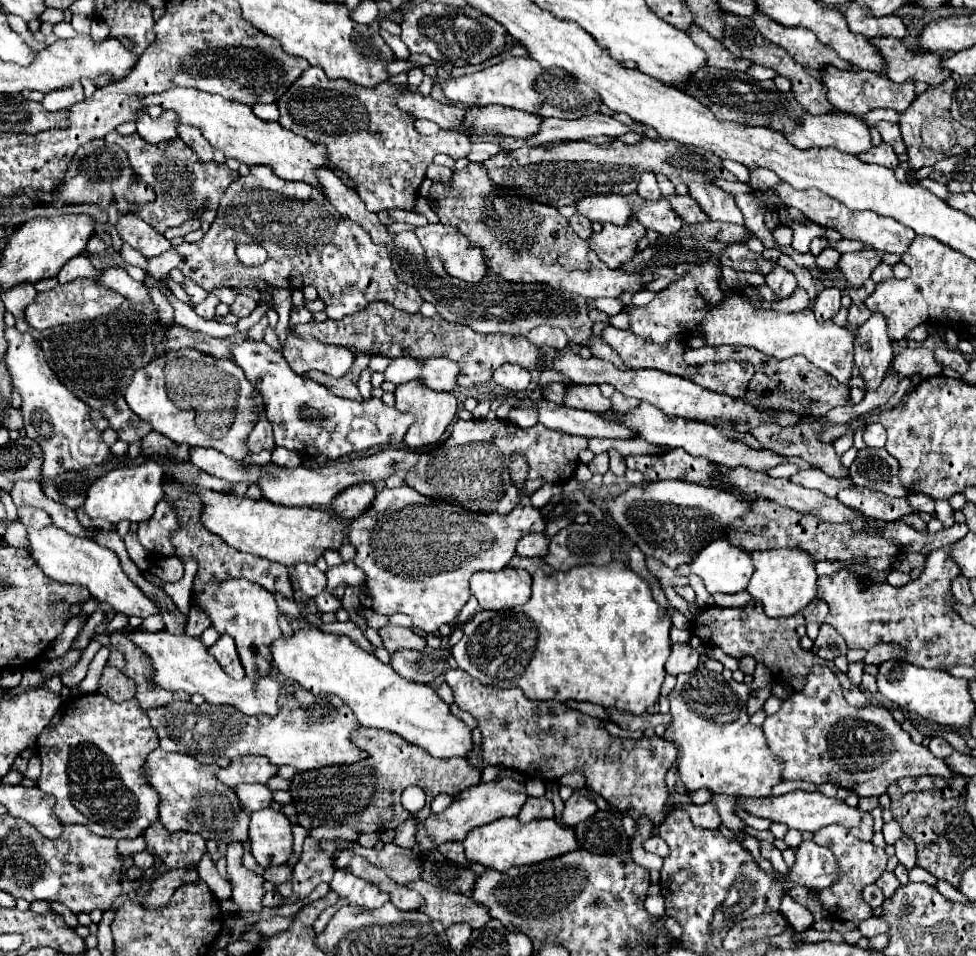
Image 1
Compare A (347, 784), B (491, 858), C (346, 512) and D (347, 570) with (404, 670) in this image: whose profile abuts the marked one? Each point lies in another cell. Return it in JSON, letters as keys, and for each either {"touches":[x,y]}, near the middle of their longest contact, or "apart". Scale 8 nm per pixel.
{"A":"apart","B":"apart","C":"apart","D":"apart"}

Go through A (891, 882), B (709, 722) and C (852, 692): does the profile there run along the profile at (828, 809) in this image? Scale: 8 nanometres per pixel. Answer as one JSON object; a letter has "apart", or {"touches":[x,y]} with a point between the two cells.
{"A":"apart","B":{"touches":[753,797]},"C":"apart"}

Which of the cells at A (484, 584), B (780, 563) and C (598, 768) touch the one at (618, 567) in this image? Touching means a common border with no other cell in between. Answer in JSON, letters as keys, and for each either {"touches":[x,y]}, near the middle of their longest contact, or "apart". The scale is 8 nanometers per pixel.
{"A":{"touches":[513,606]},"B":"apart","C":{"touches":[507,688]}}

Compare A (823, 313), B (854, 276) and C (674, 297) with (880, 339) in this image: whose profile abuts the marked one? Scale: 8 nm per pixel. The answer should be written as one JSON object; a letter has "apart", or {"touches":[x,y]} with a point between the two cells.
{"A":"apart","B":"apart","C":{"touches":[853,350]}}

